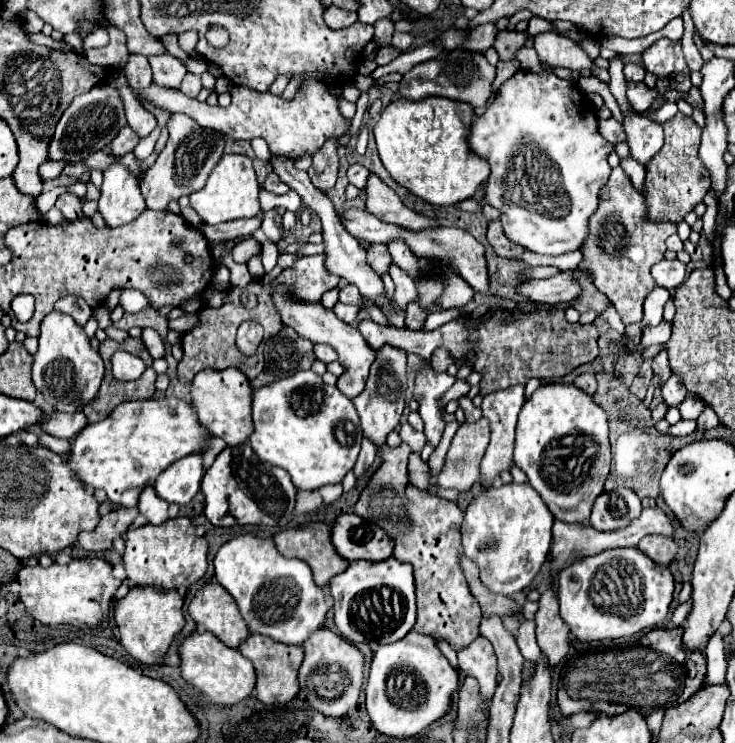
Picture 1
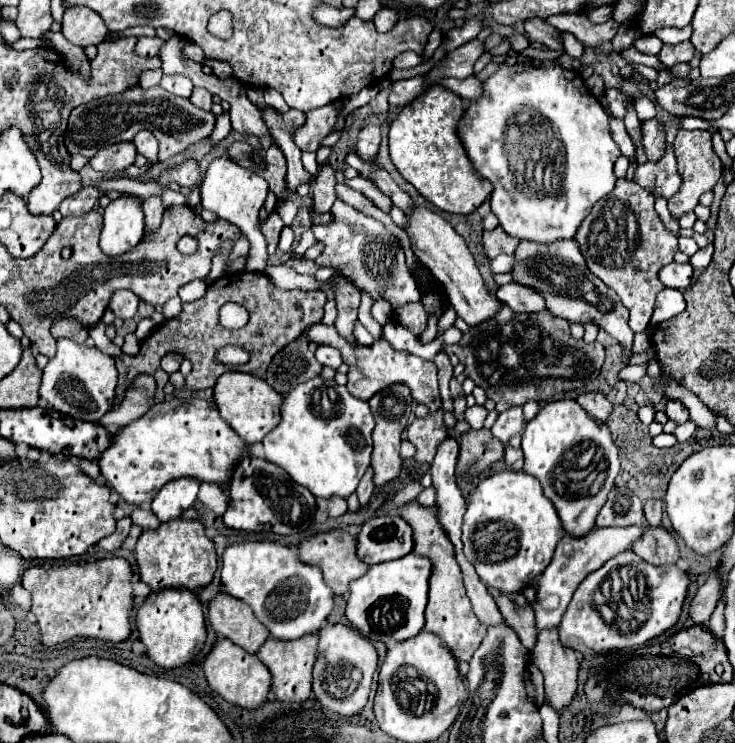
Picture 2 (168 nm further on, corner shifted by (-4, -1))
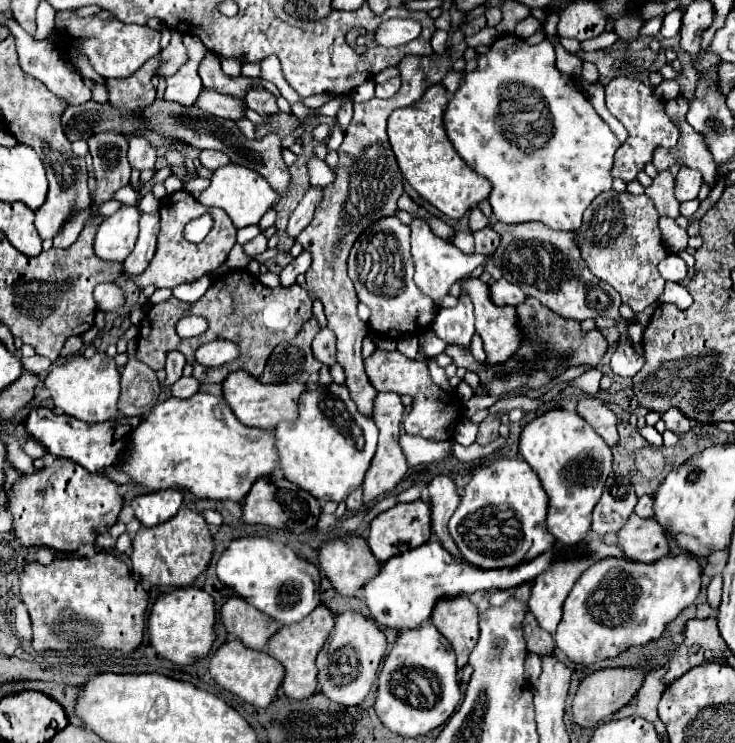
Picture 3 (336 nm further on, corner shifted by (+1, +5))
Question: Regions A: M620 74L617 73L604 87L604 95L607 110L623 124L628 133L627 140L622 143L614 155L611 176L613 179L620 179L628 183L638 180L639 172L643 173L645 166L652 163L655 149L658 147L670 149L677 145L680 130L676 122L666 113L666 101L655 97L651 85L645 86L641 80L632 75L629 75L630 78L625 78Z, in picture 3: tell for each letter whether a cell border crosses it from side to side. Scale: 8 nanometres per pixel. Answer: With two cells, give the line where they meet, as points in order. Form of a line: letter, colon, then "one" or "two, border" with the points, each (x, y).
A: one

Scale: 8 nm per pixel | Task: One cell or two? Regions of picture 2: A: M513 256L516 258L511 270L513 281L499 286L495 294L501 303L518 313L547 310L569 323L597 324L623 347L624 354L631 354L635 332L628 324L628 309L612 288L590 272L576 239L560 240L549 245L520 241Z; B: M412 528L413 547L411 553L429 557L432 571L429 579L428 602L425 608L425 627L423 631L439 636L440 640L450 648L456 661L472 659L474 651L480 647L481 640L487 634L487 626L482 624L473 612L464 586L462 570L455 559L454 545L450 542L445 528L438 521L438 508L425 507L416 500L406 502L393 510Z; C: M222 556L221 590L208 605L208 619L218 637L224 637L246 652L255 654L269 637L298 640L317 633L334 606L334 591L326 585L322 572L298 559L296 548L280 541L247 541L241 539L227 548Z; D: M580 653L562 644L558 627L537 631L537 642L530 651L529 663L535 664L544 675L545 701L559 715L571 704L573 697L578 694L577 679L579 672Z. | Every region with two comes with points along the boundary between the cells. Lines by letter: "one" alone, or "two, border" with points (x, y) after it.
A: two, border (513, 282), (521, 283), (524, 286), (529, 285), (545, 300), (547, 309)
B: one
C: two, border (221, 590), (241, 599), (253, 611), (255, 617), (271, 636)
D: one

